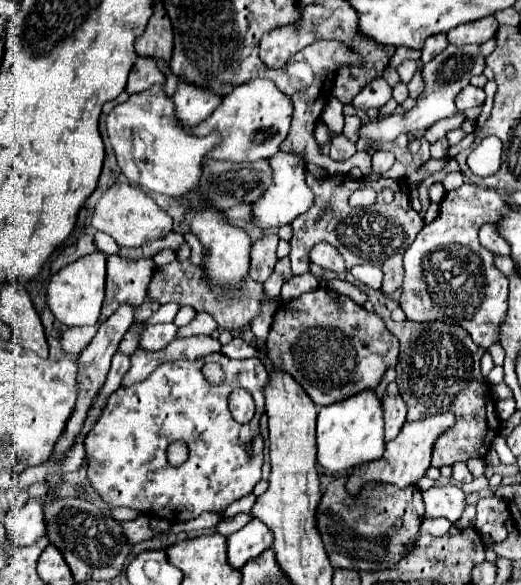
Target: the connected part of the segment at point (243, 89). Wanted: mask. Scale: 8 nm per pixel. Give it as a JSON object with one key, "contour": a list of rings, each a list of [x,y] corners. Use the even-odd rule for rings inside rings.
{"contour":[[[256,79],[228,93],[228,97],[222,99],[216,111],[194,127],[194,135],[208,135],[212,129],[218,129],[222,133],[222,145],[218,145],[214,151],[208,153],[210,159],[254,163],[258,159],[272,157],[280,151],[280,145],[290,129],[290,119],[292,119],[292,101],[288,101],[288,97],[284,97],[284,93],[280,93],[280,89],[272,85],[272,81]]]}

